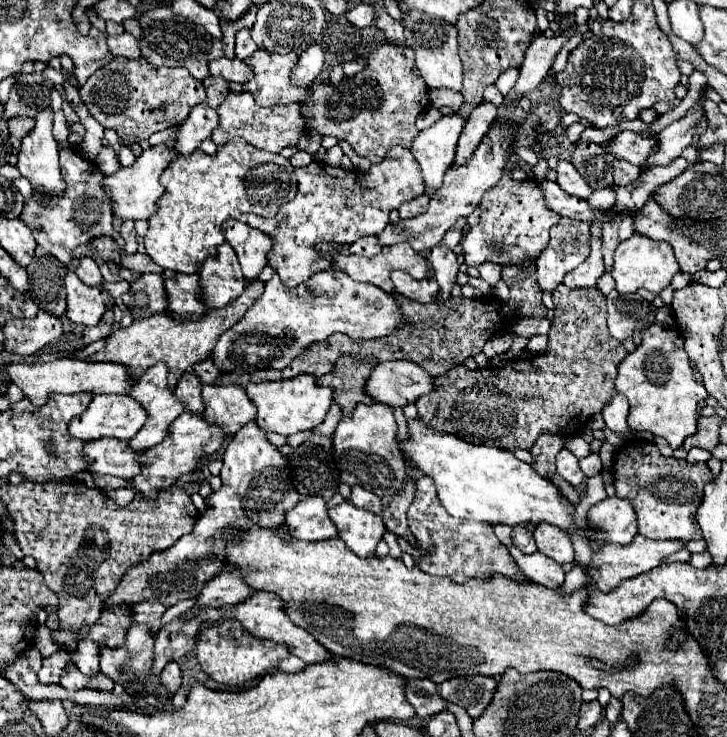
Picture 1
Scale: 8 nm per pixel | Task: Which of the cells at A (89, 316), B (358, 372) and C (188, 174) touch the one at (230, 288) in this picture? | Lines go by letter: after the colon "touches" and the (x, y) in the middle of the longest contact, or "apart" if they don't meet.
A: apart
B: apart
C: touches (210, 257)

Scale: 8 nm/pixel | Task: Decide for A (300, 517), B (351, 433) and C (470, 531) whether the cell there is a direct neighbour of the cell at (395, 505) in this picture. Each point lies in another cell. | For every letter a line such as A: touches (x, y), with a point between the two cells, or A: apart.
A: apart
B: touches (402, 488)
C: touches (406, 516)

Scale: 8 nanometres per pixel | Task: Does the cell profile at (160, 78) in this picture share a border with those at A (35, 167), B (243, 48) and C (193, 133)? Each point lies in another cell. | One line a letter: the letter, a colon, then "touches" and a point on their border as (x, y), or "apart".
A: apart
B: apart
C: touches (191, 109)

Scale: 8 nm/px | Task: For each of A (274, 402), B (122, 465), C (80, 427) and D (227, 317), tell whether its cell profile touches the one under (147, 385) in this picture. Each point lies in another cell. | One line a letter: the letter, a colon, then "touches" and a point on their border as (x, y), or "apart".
A: apart
B: touches (130, 448)
C: touches (144, 413)
D: touches (167, 373)

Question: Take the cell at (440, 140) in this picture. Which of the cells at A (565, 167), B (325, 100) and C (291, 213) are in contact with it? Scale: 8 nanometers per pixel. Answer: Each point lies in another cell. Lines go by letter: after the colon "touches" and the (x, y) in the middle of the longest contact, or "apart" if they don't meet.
A: apart
B: touches (413, 139)
C: touches (418, 165)

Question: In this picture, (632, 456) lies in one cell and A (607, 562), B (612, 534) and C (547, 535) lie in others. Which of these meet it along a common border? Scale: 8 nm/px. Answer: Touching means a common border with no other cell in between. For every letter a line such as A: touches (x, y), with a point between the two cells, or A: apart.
A: touches (660, 539)
B: touches (633, 508)
C: apart

